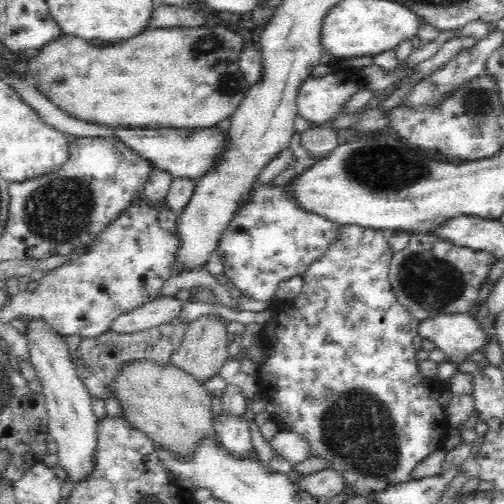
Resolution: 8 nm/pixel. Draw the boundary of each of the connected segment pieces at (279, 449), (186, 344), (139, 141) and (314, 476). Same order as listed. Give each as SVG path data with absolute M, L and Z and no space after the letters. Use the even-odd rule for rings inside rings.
M279 429L270 440L268 440L270 448L272 448L273 455L278 455L297 465L304 462L312 454L310 452L310 445L306 443L306 439L302 435L292 431L284 431Z
M204 315L191 322L182 337L180 346L174 354L171 354L169 364L174 365L204 385L209 378L219 374L220 368L229 359L231 353L229 346L226 323L216 319L214 315Z
M120 126L110 127L114 136L120 142L126 144L139 157L150 161L157 169L162 169L170 173L173 178L198 178L206 174L214 166L214 162L219 160L226 147L226 134L217 127L205 129L146 129L146 128L126 128Z
M328 468L304 475L302 479L296 481L296 484L301 490L321 501L336 497L345 489L342 476Z

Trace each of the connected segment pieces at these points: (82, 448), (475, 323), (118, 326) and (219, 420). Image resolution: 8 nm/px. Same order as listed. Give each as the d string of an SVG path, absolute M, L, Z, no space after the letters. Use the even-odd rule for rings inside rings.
M40 319L29 320L26 331L22 333L28 340L27 349L29 350L29 362L36 371L35 379L41 383L41 393L45 398L45 405L48 412L47 432L54 438L58 444L58 465L62 466L71 482L76 484L80 481L89 479L89 474L94 470L95 452L97 449L97 428L99 421L97 421L94 412L92 411L92 397L86 390L82 381L74 371L74 365L70 361L69 348L64 341L64 337L56 333L50 328L48 323Z
M458 313L449 315L438 315L434 318L424 318L418 327L418 339L428 339L430 342L434 342L435 346L440 348L447 356L447 360L458 365L474 353L482 354L485 352L487 344L494 339L494 343L497 342L497 336L492 334L489 336L487 332L480 326L479 321L471 316L469 313Z
M158 297L132 309L128 314L118 316L111 322L111 330L118 334L130 334L160 326L179 316L182 309L183 305L175 297Z
M221 412L215 418L214 433L219 437L220 446L224 447L230 453L230 456L236 460L258 459L252 447L250 427L248 427L248 422L245 420L246 417L230 417Z

